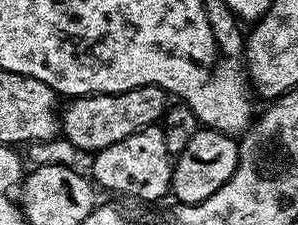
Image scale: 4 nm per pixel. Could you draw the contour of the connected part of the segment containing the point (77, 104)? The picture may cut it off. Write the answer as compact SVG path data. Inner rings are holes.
M144 86L133 88L127 92L113 92L99 96L76 96L70 104L61 109L60 132L74 148L93 154L102 148L112 146L112 142L120 142L120 138L128 138L128 134L136 134L145 128L155 127L165 117L168 107L168 94L160 86Z

